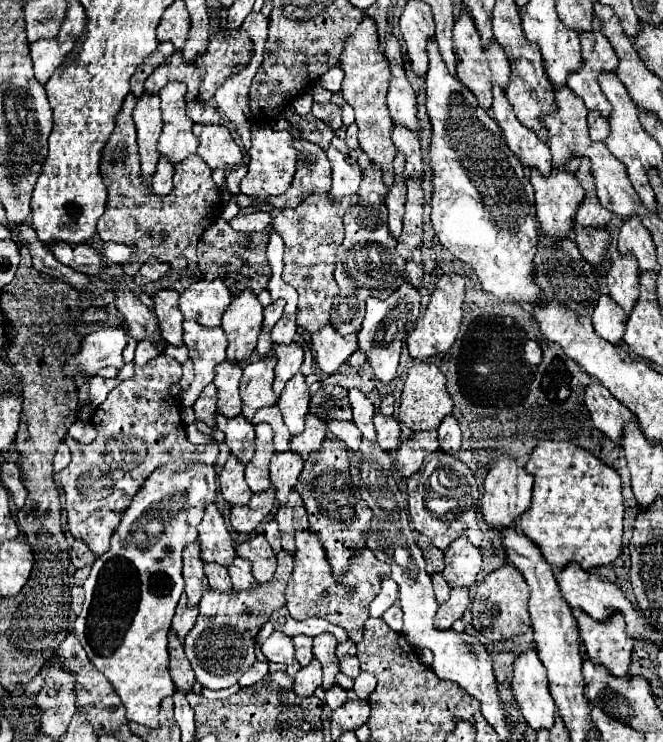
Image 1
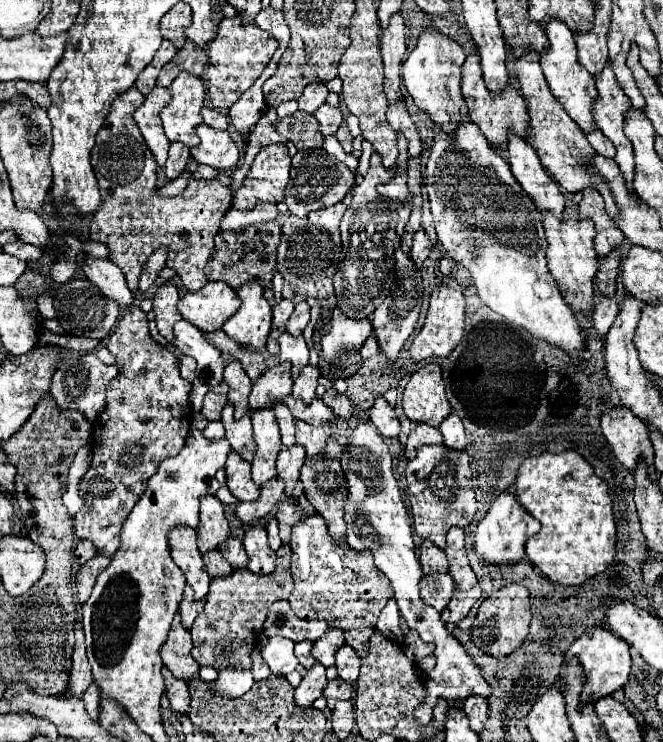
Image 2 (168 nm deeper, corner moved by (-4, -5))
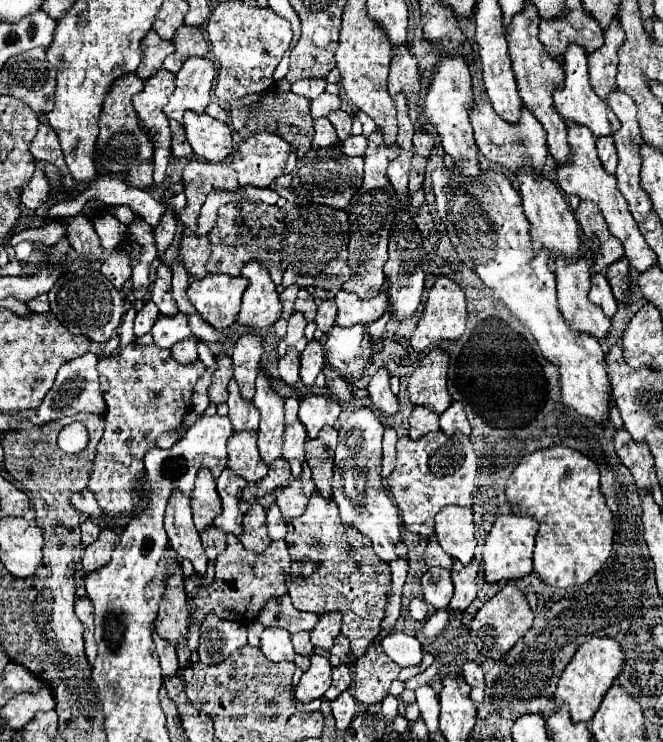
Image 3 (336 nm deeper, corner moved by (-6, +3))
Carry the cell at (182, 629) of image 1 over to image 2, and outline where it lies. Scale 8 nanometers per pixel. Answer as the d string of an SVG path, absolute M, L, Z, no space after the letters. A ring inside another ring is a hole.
M186 584L181 607L179 607L179 613L181 613L181 617L183 617L183 625L185 625L187 629L191 629L191 625L193 625L197 613L201 613L203 603L205 603L205 601L197 601L197 599L194 599L193 589L189 584Z

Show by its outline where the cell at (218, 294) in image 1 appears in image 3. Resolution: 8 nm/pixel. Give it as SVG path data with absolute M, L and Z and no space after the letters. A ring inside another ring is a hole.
M209 273L205 275L205 279L193 281L187 287L187 295L193 307L209 325L225 329L231 327L237 319L245 287L247 281L243 277Z

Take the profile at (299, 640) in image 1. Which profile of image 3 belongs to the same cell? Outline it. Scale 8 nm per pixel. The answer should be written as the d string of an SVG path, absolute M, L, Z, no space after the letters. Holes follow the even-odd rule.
M303 631L303 633L297 633L297 635L291 635L293 639L293 647L299 655L311 655L313 653L313 645L309 641L309 633Z

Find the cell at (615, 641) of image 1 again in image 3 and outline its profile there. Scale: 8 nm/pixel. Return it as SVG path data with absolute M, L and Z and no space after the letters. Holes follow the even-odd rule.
M591 637L587 643L577 647L577 653L567 663L563 675L559 677L555 701L557 703L569 703L571 719L577 721L589 721L593 713L597 711L601 699L609 691L609 687L615 683L619 673L625 667L625 651L621 651L621 645L615 639L609 637Z

